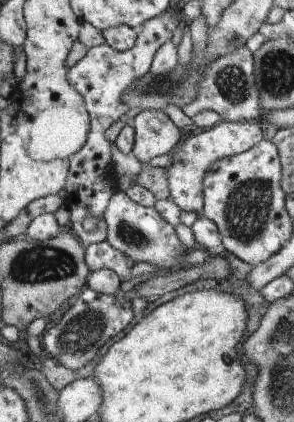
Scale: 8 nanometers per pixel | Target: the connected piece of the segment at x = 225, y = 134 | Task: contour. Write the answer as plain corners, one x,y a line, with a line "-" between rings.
220,120
211,129
191,135
171,153
173,163
165,168
168,172
168,189
172,201
181,211
194,212
198,217
203,217
204,176
207,174
208,168
216,160
245,152
257,146
264,137
265,130
261,122
231,122
228,120

